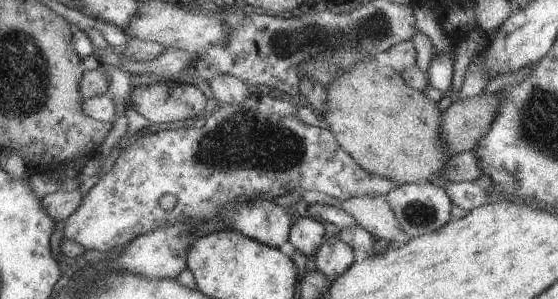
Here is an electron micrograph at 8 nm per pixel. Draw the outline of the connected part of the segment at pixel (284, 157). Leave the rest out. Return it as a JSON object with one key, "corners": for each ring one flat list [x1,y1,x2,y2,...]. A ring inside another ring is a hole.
{"corners":[[255,92,254,94,247,95,244,101,236,104,219,103,213,114,206,120,205,126,201,126,201,128,196,128,195,126,187,128,187,126,185,126,183,128,177,128,177,130,161,130,160,132,155,132,155,134,143,134,143,136,137,138,135,142,129,142,127,146,122,146,121,154,119,154,119,158,117,158,117,161,113,164,113,168,111,168,111,170,109,170,109,172,107,172,89,192,87,192,81,206,64,221,65,228,63,228,63,239,75,242,81,247,84,247,90,256,104,255,115,247,127,245,131,240,134,240,135,237,140,236,142,233,153,231,162,225,173,225,177,221,195,221,199,223,200,226,196,229,196,233,199,236,209,235,211,232,219,230,228,230,218,224,220,221,218,216,207,216,207,214,217,212,217,210,221,209,228,201,234,200,235,198,245,198,245,202,252,202,252,200,259,195,264,199,277,198,291,193,295,188,303,188,304,191,319,191,327,196,338,198,339,201,345,201,359,196,386,196,390,191,397,189,399,186,395,182,389,181,381,176,363,171,363,168,360,168,355,163,355,160,353,160,345,150,341,149,333,132,330,132,328,129,309,126,309,124,302,122,299,116,296,115,296,106,290,101,285,102,285,100,271,98,270,96,264,96],[165,195,171,195,177,199,177,204,175,204,173,210,163,210,163,208,161,208,159,200]]}

